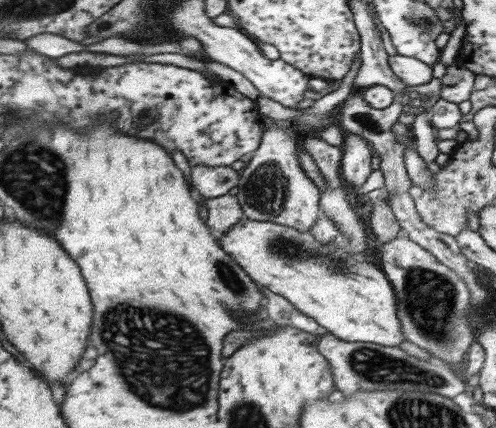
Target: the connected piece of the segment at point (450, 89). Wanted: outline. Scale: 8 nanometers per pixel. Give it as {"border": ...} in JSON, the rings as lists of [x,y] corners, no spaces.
{"border":[[[457,63],[448,66],[446,73],[440,78],[439,99],[457,105],[469,99],[472,93],[474,74]]]}

